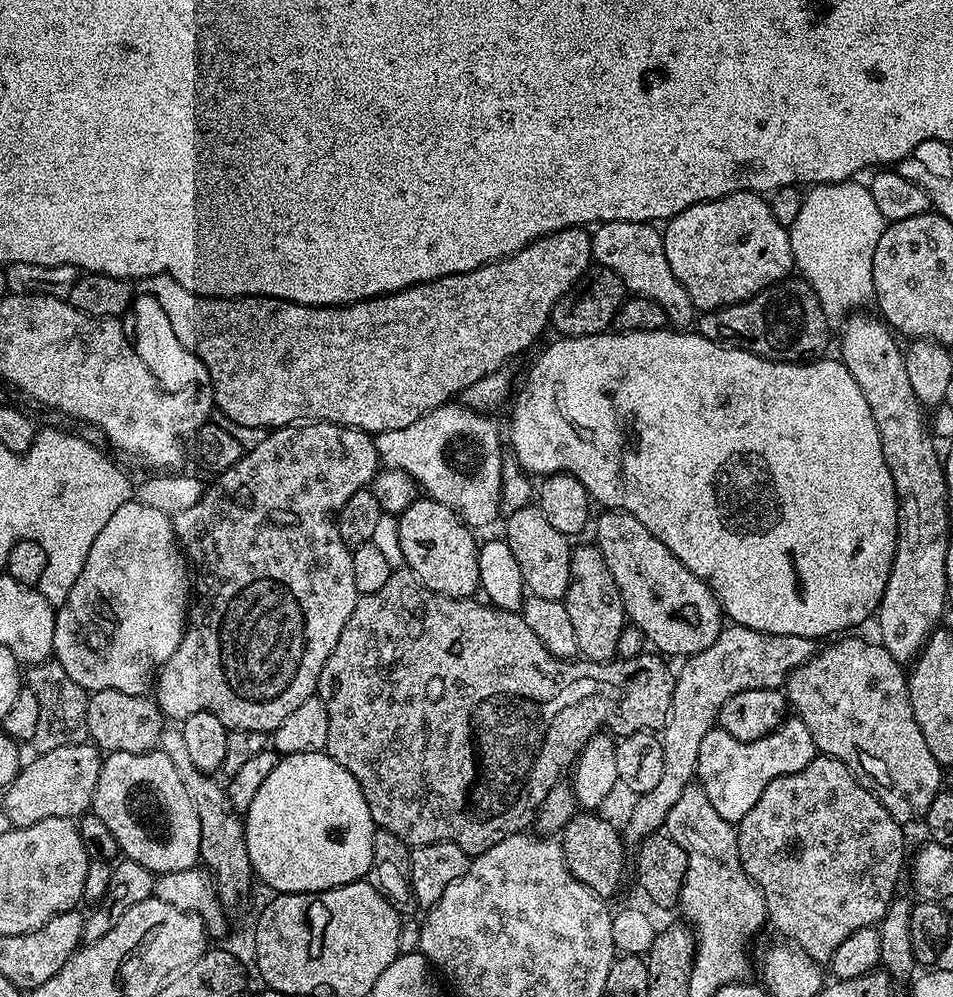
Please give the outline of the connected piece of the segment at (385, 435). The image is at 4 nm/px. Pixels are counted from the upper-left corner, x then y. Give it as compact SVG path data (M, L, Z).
M446 403L418 418L418 422L402 426L402 430L375 433L380 463L384 468L405 472L423 491L428 491L425 493L431 499L459 510L464 523L479 530L502 512L502 428L492 419L459 403Z

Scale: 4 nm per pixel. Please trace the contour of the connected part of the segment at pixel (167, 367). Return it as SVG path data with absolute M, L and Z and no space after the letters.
M139 291L134 297L130 309L134 314L132 324L133 348L142 362L146 363L147 369L154 374L154 378L168 393L178 393L188 388L206 388L210 386L209 371L203 365L202 360L197 355L191 354L182 346L178 340L174 328L170 323L170 318L158 303L158 298L154 298L148 292Z

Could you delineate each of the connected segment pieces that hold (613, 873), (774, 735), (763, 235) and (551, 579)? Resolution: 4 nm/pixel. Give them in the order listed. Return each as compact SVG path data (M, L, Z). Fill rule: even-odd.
M592 810L577 811L564 828L559 846L564 852L564 861L570 874L574 874L578 882L594 890L594 894L611 898L624 880L625 841L622 839L621 829L619 832L610 821L596 815L600 814ZM620 836L622 841L620 841Z
M795 714L785 718L770 735L757 740L739 740L717 726L709 730L706 738L702 738L702 747L698 749L695 779L700 788L706 790L710 806L714 806L714 810L718 810L718 814L722 814L726 822L736 826L742 818L746 818L746 814L750 814L750 810L754 810L754 802L762 798L762 790L766 790L766 786L770 786L774 778L802 770L817 754L816 743L814 738L810 738L810 730L806 730L806 722L802 722Z
M735 192L717 200L690 206L663 225L662 235L666 262L670 262L674 278L678 278L682 286L686 286L690 302L694 302L700 312L724 308L728 304L741 304L763 288L785 279L794 268L788 229L783 228L774 218L768 200L755 192Z
M529 503L507 513L508 525L502 532L503 539L508 541L510 551L518 561L518 570L522 570L525 589L538 598L554 598L563 600L570 584L570 558L573 545L569 537L564 536L546 518L542 518L542 510L535 503Z

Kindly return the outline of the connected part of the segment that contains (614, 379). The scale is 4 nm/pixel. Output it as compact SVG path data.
M607 330L597 336L588 337L563 337L556 338L556 341L537 358L532 364L532 369L528 372L528 377L524 380L524 389L520 392L520 397L516 400L516 405L512 408L512 425L506 428L506 436L512 439L510 452L518 458L523 471L528 474L537 472L537 477L553 476L555 472L569 472L582 486L586 486L589 496L597 505L603 506L608 510L619 510L629 512L650 534L662 542L702 582L710 586L710 590L716 595L720 602L723 615L729 616L732 624L741 624L744 628L758 630L766 634L794 634L810 641L815 641L816 636L828 636L831 632L844 634L849 630L856 630L863 620L868 620L877 615L882 594L886 590L886 582L890 578L890 566L894 562L894 550L896 549L896 535L898 534L898 502L896 501L896 491L894 490L894 478L890 478L890 466L886 466L886 458L882 458L882 438L878 426L874 426L874 414L870 414L870 406L866 406L866 394L858 390L858 382L846 370L846 366L841 364L839 359L816 358L811 362L781 362L779 360L766 360L763 356L755 356L752 352L747 352L741 348L727 348L724 344L710 342L710 338L701 336L696 330L661 330L658 332L622 332L619 330Z

